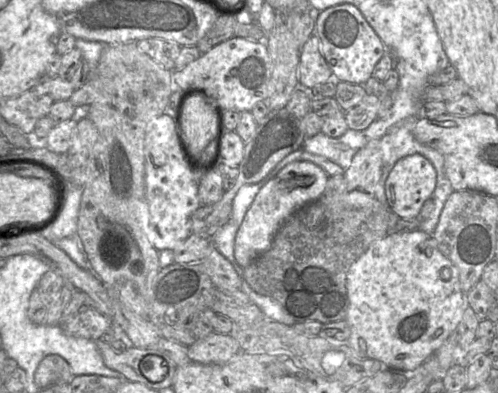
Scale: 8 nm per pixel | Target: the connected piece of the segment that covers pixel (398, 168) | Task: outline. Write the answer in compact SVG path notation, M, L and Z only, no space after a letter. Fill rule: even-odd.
M421 154L399 159L385 182L388 209L400 218L417 218L424 202L434 193L437 174Z

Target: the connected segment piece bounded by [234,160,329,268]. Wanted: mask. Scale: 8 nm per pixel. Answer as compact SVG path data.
M301 160L289 163L269 180L257 193L237 232L234 249L237 263L242 268L246 268L258 256L268 251L276 233L285 221L322 196L328 178L329 175L322 168Z

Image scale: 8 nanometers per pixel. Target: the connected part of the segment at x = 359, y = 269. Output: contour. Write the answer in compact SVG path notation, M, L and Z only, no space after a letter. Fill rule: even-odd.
M421 230L389 232L374 241L350 266L346 289L349 306L346 321L350 327L347 342L359 358L380 361L385 368L413 372L456 332L465 308L466 293L462 290L459 271L437 247L432 235ZM443 268L449 268L449 279L443 279Z

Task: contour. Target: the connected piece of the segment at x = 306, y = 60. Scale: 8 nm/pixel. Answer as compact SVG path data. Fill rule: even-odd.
M314 34L301 49L298 84L312 89L333 79L333 73L321 54L320 40Z

